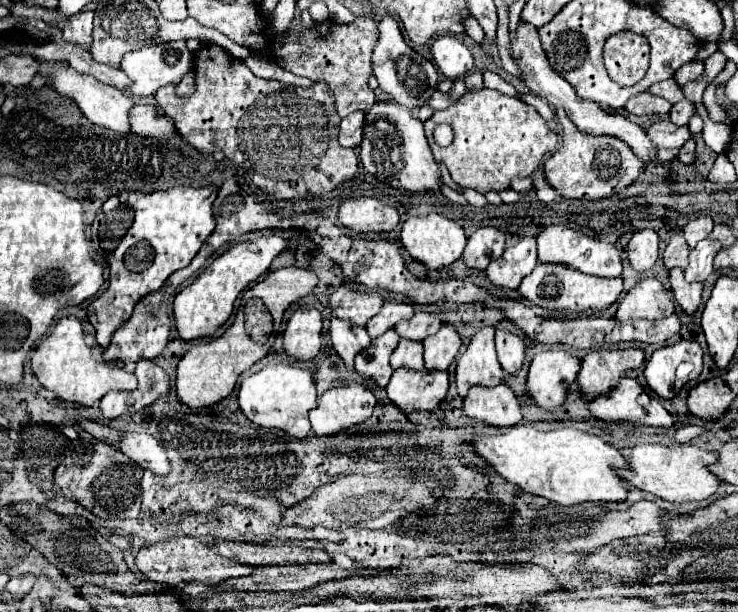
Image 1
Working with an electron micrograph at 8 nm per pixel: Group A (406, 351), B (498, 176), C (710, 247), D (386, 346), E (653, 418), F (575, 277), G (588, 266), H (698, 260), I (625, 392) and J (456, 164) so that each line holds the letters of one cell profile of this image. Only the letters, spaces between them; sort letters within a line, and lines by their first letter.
A
B J
C H
D
E I
F
G

